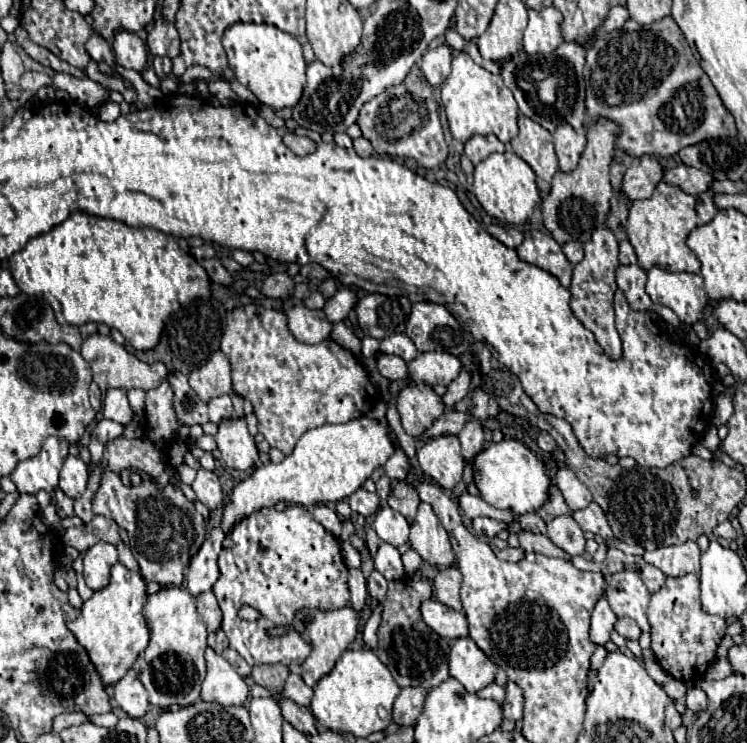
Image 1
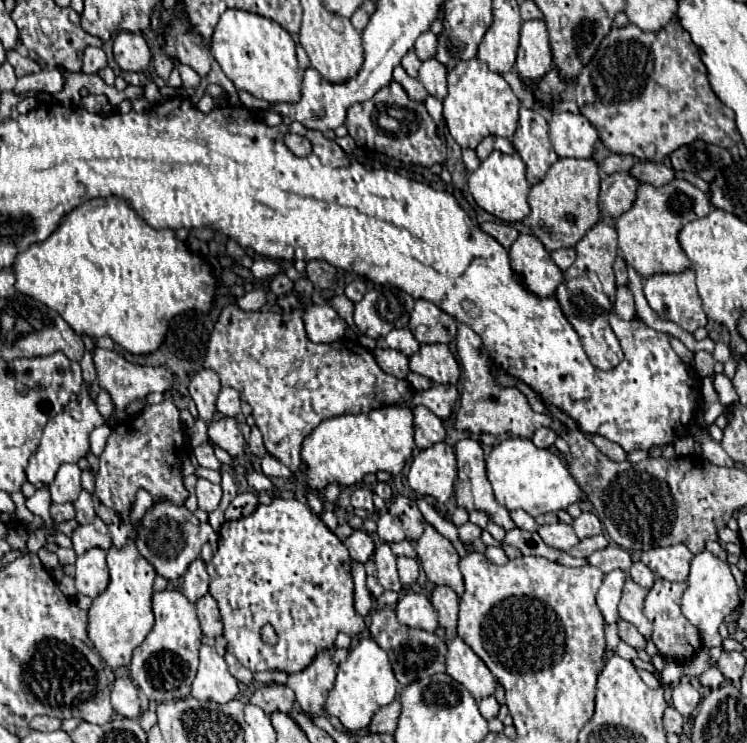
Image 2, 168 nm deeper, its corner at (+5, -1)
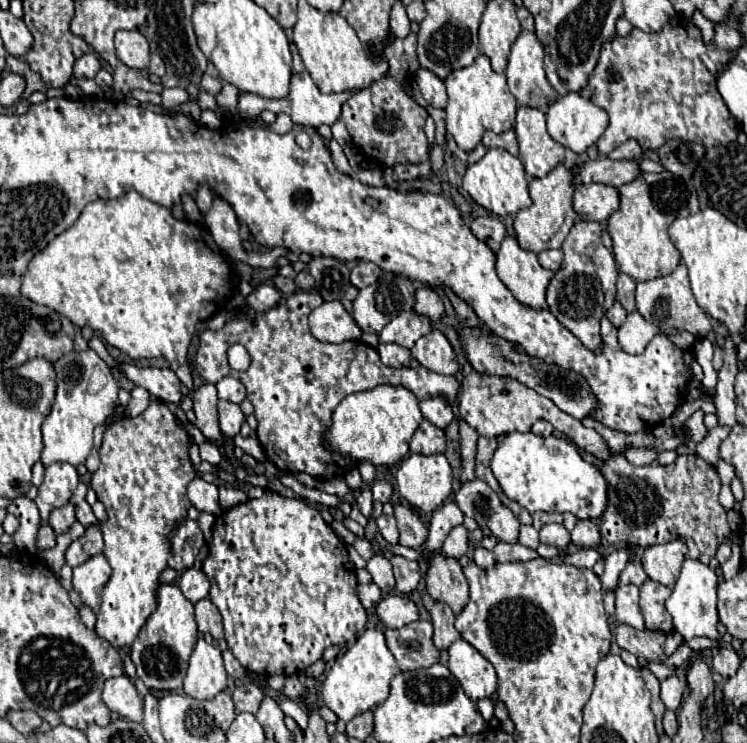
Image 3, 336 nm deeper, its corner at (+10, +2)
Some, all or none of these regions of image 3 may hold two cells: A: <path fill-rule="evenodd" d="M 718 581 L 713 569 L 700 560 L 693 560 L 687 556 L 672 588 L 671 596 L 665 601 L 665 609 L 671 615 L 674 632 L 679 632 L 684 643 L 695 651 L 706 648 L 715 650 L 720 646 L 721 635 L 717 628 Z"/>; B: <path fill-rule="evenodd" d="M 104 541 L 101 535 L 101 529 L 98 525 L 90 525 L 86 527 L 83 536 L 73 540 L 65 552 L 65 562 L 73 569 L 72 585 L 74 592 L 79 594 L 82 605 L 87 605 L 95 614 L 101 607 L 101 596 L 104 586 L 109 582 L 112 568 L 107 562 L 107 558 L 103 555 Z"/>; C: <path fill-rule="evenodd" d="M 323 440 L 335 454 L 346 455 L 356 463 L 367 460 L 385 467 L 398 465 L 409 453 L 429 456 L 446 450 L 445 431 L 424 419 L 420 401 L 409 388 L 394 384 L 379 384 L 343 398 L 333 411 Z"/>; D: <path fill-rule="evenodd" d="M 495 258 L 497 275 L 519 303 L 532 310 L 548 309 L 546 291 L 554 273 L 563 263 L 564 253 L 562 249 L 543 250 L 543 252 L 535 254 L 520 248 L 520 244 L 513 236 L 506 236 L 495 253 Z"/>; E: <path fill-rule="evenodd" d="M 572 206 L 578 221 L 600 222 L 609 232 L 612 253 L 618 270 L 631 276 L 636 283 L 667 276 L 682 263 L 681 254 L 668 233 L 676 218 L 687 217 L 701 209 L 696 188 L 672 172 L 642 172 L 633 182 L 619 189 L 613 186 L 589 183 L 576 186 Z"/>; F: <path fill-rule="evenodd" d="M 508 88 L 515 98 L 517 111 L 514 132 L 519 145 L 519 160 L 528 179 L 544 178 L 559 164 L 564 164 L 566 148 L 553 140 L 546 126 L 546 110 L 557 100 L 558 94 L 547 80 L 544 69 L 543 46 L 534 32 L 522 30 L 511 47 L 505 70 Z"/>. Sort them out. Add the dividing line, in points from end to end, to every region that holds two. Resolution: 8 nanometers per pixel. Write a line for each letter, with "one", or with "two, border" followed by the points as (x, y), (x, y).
A: two, border (684, 640), (695, 636), (704, 636), (718, 641)
B: two, border (101, 553), (91, 555), (73, 569)
C: two, border (423, 418), (410, 437), (408, 444), (410, 452)
D: two, border (538, 254), (536, 256), (538, 261), (544, 267), (554, 272)
E: two, border (618, 189), (618, 206), (603, 224)
F: two, border (518, 107), (527, 105), (545, 111)

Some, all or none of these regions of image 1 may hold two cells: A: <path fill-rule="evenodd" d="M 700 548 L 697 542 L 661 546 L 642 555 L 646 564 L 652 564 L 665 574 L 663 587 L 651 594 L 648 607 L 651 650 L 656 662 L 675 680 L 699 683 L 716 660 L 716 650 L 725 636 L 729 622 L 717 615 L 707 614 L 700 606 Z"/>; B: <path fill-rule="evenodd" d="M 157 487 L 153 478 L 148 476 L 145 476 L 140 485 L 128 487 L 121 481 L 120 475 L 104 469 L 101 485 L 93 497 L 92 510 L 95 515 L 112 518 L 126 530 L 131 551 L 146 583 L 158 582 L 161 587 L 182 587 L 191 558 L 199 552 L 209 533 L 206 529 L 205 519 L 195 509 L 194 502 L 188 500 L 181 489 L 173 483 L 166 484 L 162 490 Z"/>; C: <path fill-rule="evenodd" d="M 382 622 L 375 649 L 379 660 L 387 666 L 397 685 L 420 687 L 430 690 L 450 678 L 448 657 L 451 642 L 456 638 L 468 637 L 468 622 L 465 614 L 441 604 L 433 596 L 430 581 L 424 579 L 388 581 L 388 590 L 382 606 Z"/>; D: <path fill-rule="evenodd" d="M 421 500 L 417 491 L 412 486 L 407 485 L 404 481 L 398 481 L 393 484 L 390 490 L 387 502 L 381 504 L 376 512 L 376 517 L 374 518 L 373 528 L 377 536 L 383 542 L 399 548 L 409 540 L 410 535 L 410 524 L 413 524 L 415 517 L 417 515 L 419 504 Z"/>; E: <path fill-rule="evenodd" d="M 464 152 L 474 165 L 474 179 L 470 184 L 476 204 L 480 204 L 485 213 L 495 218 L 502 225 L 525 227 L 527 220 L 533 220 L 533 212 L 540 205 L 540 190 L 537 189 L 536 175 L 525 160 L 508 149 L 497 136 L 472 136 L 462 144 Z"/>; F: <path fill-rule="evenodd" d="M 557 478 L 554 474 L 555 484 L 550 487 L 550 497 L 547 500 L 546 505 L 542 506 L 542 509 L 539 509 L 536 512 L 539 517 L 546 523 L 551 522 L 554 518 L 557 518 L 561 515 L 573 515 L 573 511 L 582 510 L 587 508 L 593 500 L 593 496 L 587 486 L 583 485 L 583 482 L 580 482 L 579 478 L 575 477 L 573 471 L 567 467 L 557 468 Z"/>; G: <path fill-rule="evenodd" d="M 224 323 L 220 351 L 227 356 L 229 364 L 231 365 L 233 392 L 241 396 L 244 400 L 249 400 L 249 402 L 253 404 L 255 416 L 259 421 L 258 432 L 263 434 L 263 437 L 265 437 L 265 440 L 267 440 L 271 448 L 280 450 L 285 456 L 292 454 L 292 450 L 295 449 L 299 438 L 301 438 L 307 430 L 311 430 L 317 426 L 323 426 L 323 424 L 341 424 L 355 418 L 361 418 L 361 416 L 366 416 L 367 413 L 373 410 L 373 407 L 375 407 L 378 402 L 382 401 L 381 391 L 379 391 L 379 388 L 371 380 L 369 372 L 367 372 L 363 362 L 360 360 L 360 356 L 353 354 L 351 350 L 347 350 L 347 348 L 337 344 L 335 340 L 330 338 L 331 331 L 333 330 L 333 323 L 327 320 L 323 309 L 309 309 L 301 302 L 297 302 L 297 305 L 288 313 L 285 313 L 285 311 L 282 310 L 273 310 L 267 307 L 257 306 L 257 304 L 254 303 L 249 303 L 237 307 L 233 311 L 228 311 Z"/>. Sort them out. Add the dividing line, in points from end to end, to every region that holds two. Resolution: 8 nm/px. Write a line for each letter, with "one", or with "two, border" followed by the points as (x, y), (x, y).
A: two, border (697, 574), (691, 572), (684, 575), (666, 577)
B: one
C: two, border (433, 596), (428, 597), (418, 607), (419, 616), (435, 632), (450, 642)
D: two, border (385, 503), (396, 509), (409, 525)
E: two, border (508, 149), (502, 152), (494, 151), (474, 165)
F: two, border (555, 484), (564, 501), (573, 510)
G: two, border (287, 313), (288, 329), (299, 341), (317, 343), (329, 337)

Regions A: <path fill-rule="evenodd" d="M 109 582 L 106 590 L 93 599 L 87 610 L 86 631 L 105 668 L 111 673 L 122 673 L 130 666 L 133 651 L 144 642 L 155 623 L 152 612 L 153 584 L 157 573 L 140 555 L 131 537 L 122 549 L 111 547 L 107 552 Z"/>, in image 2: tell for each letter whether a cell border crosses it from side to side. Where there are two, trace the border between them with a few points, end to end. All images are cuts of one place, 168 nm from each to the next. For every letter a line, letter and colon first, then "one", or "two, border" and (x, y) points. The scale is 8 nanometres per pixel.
A: one

